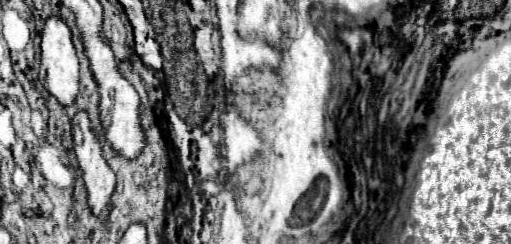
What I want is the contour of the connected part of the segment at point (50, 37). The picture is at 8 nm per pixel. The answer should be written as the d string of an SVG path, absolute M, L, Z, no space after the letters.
M49 18L45 22L43 34L41 34L41 68L39 68L39 80L43 88L63 106L73 106L73 102L79 96L79 60L75 56L75 48L71 42L71 32L67 24L61 18Z

